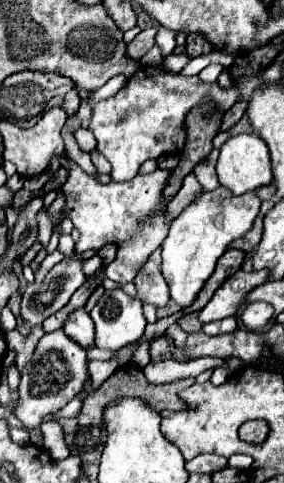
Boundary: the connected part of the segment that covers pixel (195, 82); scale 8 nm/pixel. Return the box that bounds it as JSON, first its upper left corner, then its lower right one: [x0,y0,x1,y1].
[90,67,262,181]

